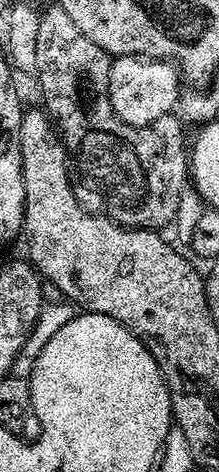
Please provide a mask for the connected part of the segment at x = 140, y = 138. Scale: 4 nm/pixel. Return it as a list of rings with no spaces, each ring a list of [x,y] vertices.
[[[173,112],[156,125],[134,126],[130,142],[86,142],[82,178],[72,178],[78,203],[89,214],[110,218],[136,230],[161,231],[176,216],[182,191],[188,186],[188,134]]]

